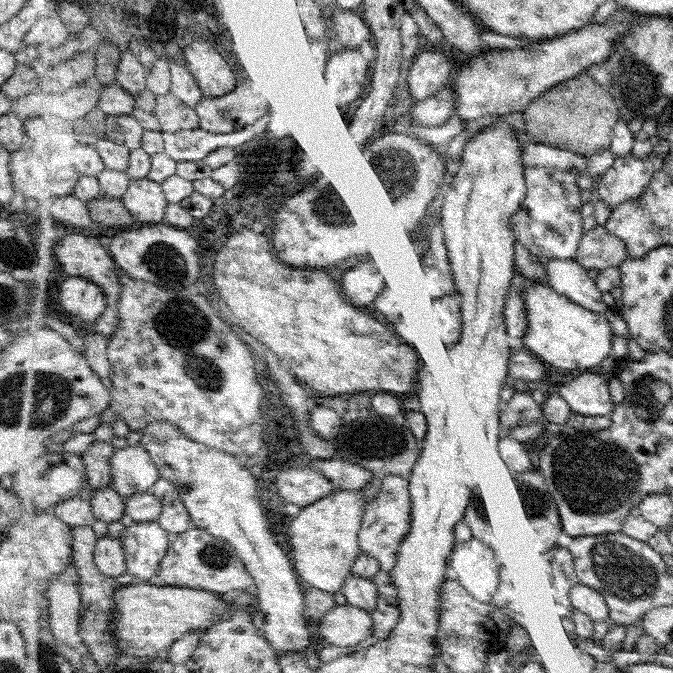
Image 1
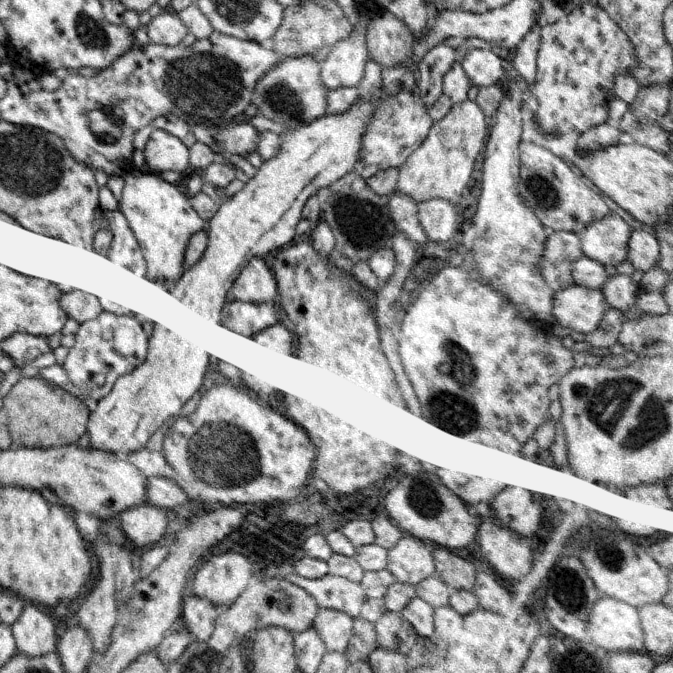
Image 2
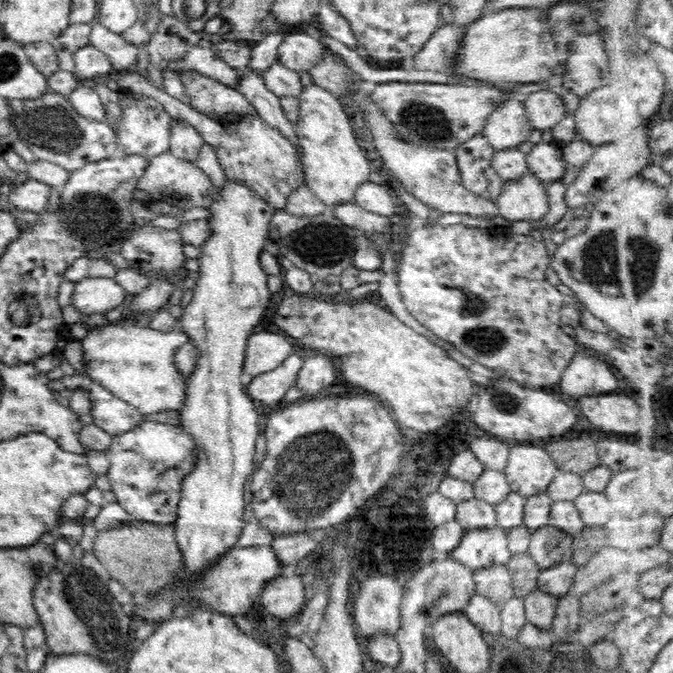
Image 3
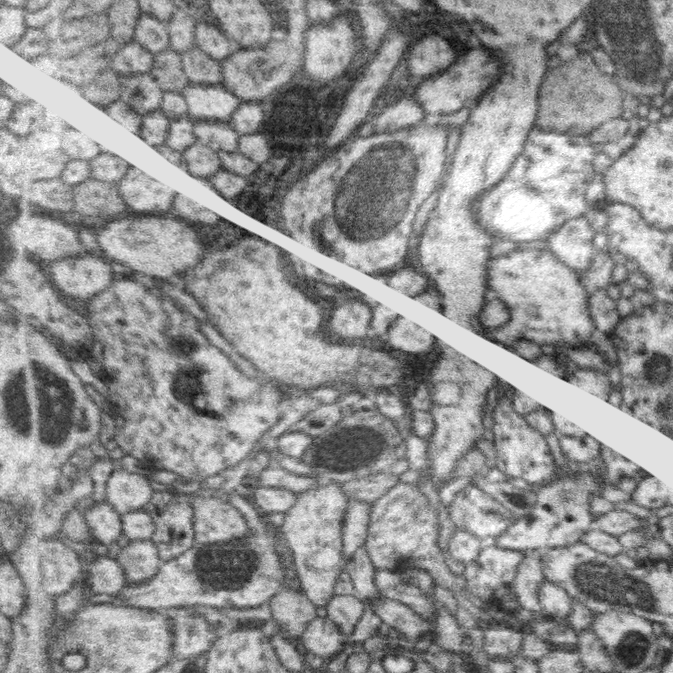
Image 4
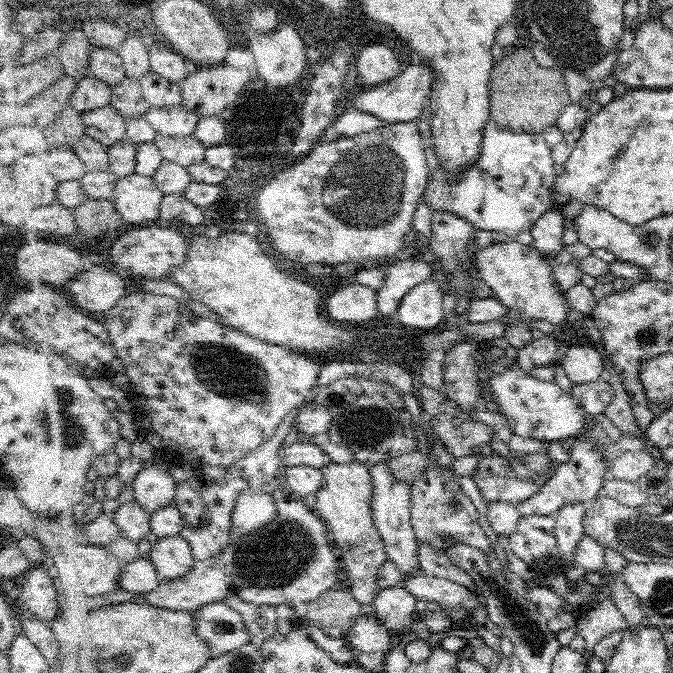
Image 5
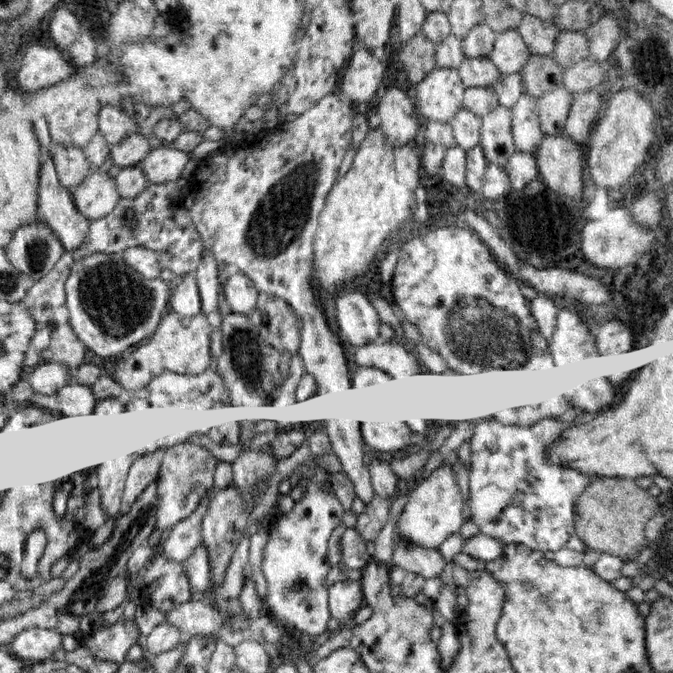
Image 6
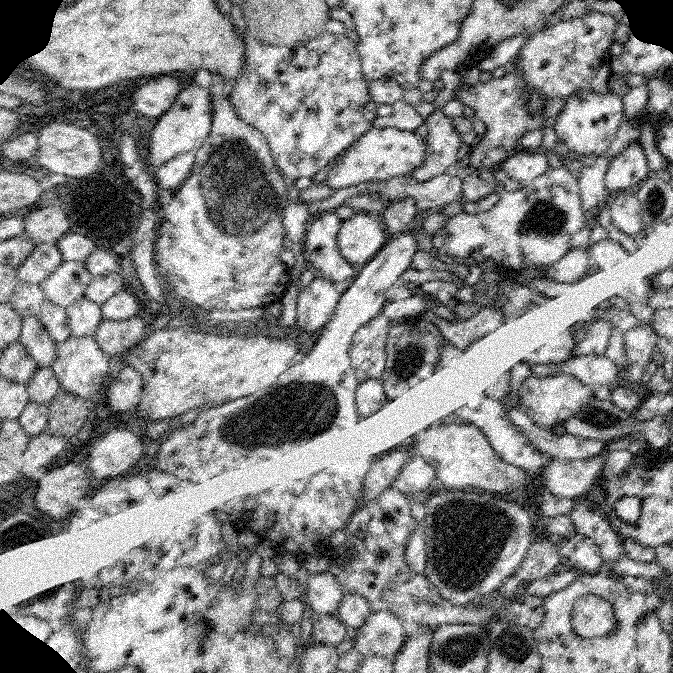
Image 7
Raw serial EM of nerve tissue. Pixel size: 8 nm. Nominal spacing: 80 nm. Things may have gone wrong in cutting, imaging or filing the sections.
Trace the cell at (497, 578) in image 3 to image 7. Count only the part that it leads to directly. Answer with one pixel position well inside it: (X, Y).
(14, 251)

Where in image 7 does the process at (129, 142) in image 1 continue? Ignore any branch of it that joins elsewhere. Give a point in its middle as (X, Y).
(3, 323)

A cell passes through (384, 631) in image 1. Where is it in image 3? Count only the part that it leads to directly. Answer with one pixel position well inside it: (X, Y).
(265, 105)

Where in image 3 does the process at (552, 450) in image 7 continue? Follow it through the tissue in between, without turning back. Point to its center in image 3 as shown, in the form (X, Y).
(210, 98)

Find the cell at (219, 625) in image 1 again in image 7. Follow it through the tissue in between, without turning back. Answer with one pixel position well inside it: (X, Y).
(592, 672)

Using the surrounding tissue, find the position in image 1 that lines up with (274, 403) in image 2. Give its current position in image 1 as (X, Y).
(330, 273)

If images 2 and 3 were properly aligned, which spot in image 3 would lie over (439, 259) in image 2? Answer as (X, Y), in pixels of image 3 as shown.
(398, 227)

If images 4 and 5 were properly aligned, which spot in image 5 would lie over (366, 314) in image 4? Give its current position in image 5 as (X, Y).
(376, 292)

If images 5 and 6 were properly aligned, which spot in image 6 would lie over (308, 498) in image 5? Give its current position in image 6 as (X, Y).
(169, 310)

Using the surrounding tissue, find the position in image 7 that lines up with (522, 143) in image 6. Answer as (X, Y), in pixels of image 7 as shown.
(59, 261)

